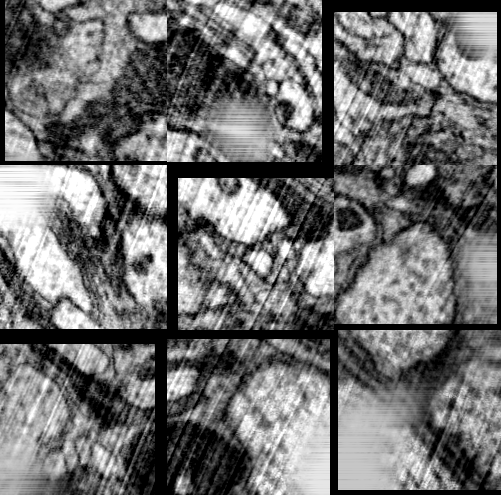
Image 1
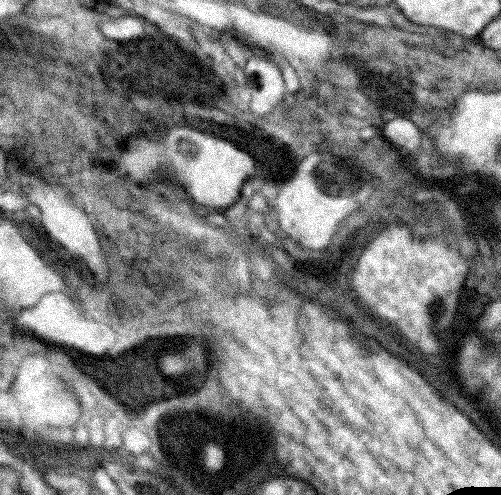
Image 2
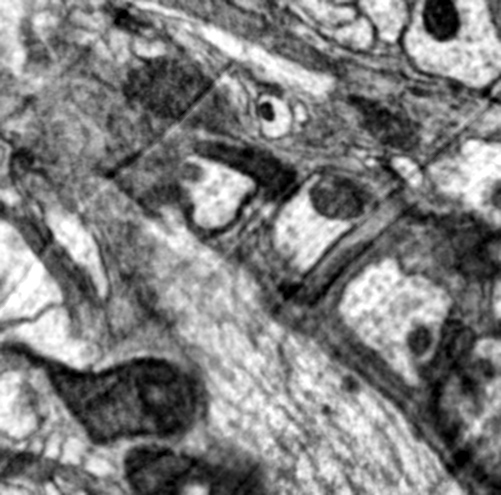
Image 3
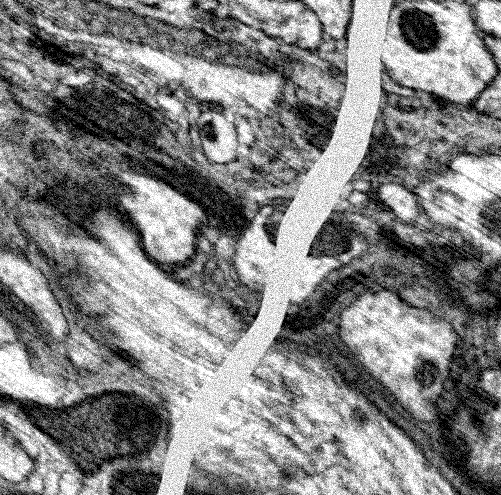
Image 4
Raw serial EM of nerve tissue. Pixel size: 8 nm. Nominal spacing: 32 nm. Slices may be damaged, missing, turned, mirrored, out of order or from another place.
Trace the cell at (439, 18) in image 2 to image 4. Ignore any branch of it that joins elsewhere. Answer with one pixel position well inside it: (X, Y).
(431, 47)

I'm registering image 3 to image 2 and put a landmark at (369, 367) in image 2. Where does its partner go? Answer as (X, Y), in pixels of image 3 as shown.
(354, 400)

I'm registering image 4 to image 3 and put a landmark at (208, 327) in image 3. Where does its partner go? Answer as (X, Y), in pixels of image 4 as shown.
(181, 364)

